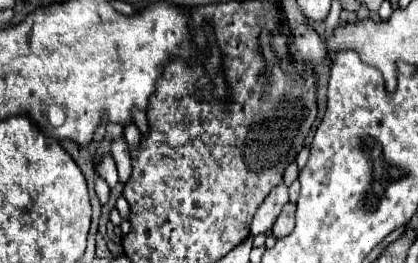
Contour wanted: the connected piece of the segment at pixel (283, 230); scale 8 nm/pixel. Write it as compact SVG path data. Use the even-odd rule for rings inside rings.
M288 203L288 205L284 207L284 211L280 213L280 217L276 219L276 223L274 223L274 227L272 227L272 233L274 233L278 239L282 239L282 237L286 237L286 235L292 233L292 229L294 229L294 213L296 213L296 205Z

